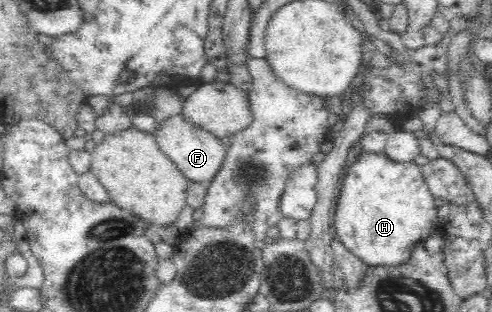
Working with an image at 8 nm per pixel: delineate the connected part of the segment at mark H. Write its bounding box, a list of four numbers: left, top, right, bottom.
[333,154,437,269]

